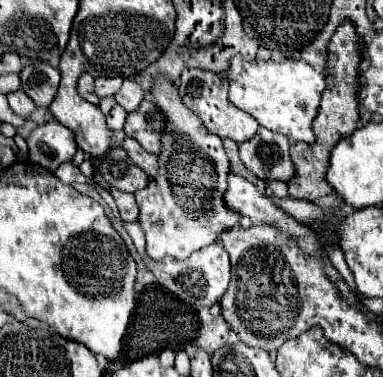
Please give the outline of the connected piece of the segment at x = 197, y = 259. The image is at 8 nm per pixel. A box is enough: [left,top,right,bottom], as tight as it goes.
[124,222,231,308]

